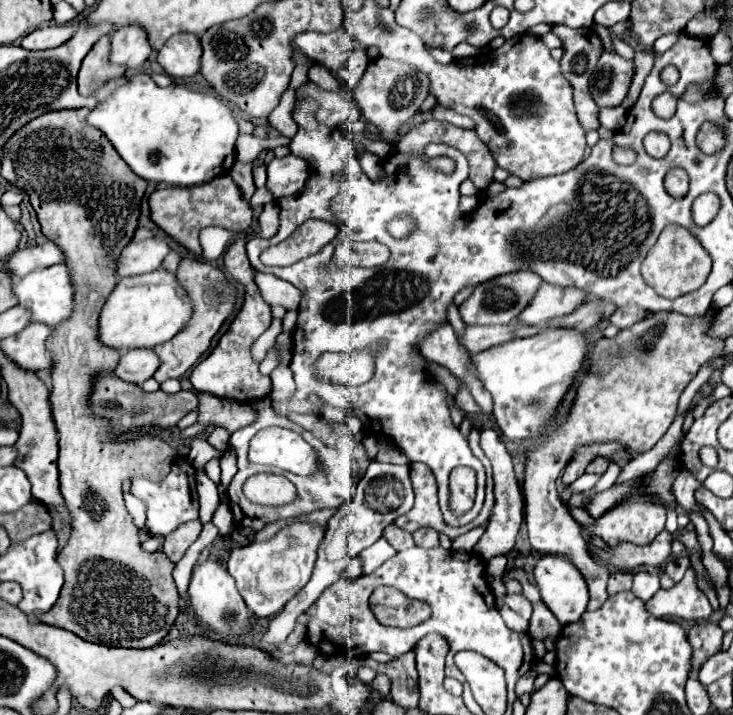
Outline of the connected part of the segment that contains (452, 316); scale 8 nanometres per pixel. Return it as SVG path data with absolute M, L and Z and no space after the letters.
M455 302L449 304L449 312L447 312L447 314L449 314L447 320L449 320L449 324L455 328L455 332L461 332L461 330L465 328L465 324L463 324L463 320L461 320L461 316L459 316L459 310L457 310Z

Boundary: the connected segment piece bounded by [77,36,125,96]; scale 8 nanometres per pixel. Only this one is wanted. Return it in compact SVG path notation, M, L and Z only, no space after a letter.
M103 36L83 58L83 64L77 76L81 96L91 96L109 80L121 78L125 74L125 68L109 64L107 54L109 54L109 36Z

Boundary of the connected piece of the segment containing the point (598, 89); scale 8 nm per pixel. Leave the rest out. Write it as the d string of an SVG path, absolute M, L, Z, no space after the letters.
M605 50L589 80L591 98L599 108L619 106L627 96L631 78L633 78L633 62L627 62L619 54Z

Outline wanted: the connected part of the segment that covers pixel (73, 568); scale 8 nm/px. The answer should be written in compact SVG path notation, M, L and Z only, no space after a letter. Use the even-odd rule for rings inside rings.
M77 108L77 110L59 110L59 112L47 112L35 120L31 120L31 124L25 124L19 132L15 132L15 136L11 136L7 148L3 150L5 156L3 156L3 162L1 162L1 176L15 184L17 188L25 190L29 194L29 202L31 206L35 208L37 212L37 220L41 224L41 232L45 238L49 238L51 242L55 242L63 254L65 254L65 266L69 268L71 272L71 284L73 284L73 290L75 290L75 300L73 300L73 312L67 320L63 320L59 326L55 326L53 334L49 336L49 344L51 344L51 352L53 352L53 372L51 372L51 402L53 402L53 420L55 420L55 426L57 426L57 432L59 432L59 472L61 472L61 494L65 498L65 504L71 512L71 538L69 542L61 548L61 552L57 554L57 562L61 564L63 572L65 572L65 584L61 588L61 594L59 594L59 600L53 604L51 610L47 612L35 612L33 618L37 618L39 622L45 622L45 624L51 624L51 626L59 626L59 628L65 628L69 632L77 632L77 636L89 640L89 642L101 642L105 646L121 646L121 648L151 648L155 644L159 644L167 632L171 630L177 614L179 614L179 594L177 594L177 586L173 582L173 562L161 552L145 552L141 550L141 542L139 542L139 530L137 526L133 524L131 516L127 514L125 510L125 504L123 504L123 490L121 490L121 484L125 480L131 480L131 478L149 478L153 482L161 482L169 472L171 472L171 466L173 462L177 460L177 452L165 444L163 440L159 440L157 436L131 436L127 442L111 442L109 438L113 438L109 434L109 424L105 420L99 420L99 418L91 418L91 412L89 412L89 394L91 394L91 378L93 374L97 374L99 370L115 370L115 364L119 360L119 352L113 350L113 348L107 348L103 344L99 344L97 340L97 324L99 324L99 312L107 300L107 296L111 294L111 290L115 288L117 284L117 276L115 276L115 260L119 258L119 254L123 252L123 248L131 242L133 238L133 232L137 228L137 220L139 220L139 204L141 204L141 198L145 194L145 188L147 188L147 182L139 176L135 176L135 172L131 172L131 168L127 168L127 164L123 162L123 158L119 156L119 152L115 152L113 144L109 142L109 138L97 130L95 126L89 126L87 124L87 114L89 110L87 108ZM87 142L95 142L99 148L101 148L101 156L99 156L99 164L89 160L89 152L87 152Z

